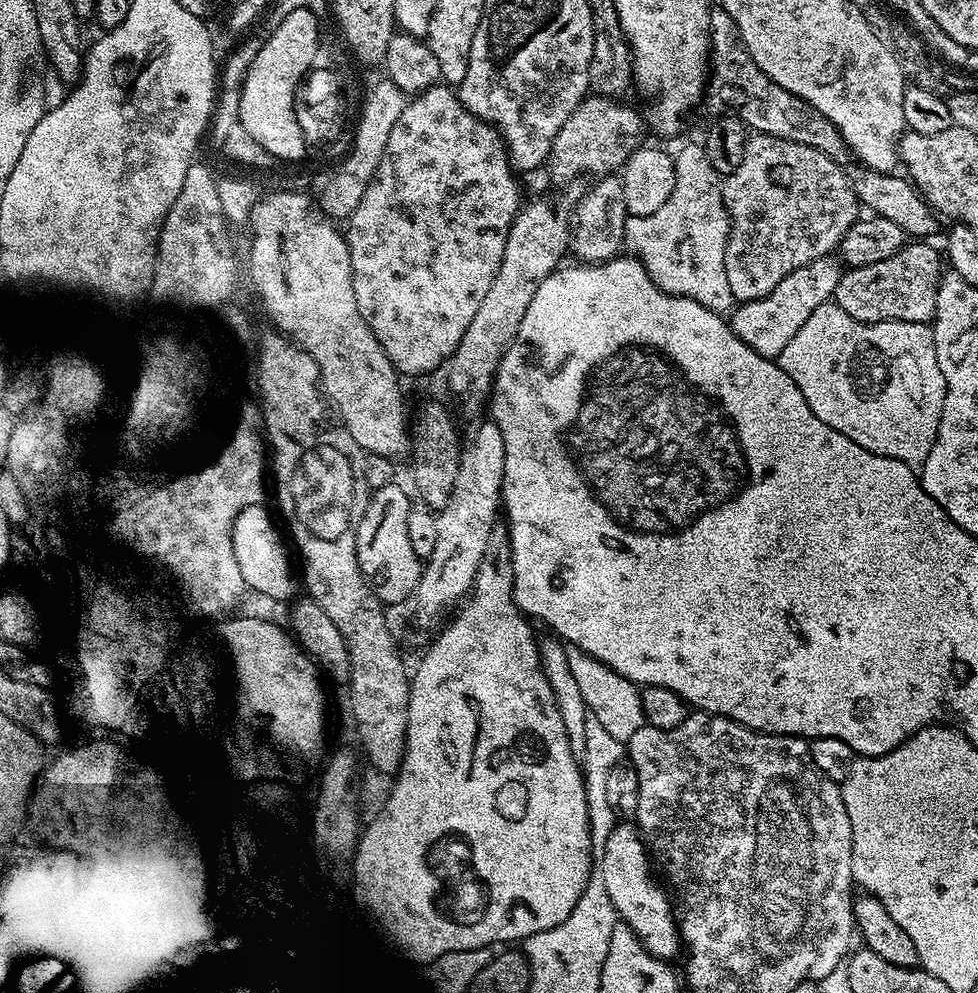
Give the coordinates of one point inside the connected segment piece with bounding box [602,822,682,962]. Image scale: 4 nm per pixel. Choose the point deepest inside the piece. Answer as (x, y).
(640, 901)

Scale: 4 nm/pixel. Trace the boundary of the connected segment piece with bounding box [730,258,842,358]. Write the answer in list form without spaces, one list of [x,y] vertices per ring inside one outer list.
[[[825,258],[806,262],[806,266],[790,270],[790,274],[786,274],[786,278],[782,278],[782,282],[778,282],[778,286],[770,290],[770,294],[737,303],[730,316],[732,329],[742,338],[744,344],[758,354],[779,358],[782,350],[786,350],[786,346],[794,338],[794,334],[802,330],[802,325],[809,320],[810,314],[814,314],[818,306],[829,303],[835,297],[841,275],[842,264],[839,259]]]

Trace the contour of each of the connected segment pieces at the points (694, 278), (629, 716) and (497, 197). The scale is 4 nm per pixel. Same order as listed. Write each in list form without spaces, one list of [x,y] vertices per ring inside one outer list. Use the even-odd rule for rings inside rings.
[[[699,143],[686,145],[685,148],[682,149],[680,153],[678,153],[678,152],[675,153],[674,159],[675,159],[675,164],[676,164],[676,181],[674,182],[674,190],[673,190],[673,193],[670,194],[670,198],[668,198],[666,200],[666,202],[663,203],[663,205],[661,207],[659,207],[659,209],[657,211],[654,212],[654,214],[646,214],[645,217],[629,215],[628,221],[626,222],[626,234],[624,235],[624,242],[625,242],[627,251],[629,253],[631,253],[631,255],[633,257],[635,257],[635,259],[640,260],[644,264],[644,269],[650,274],[650,278],[654,281],[654,283],[659,285],[659,287],[661,289],[663,289],[664,292],[670,292],[670,293],[674,294],[675,296],[685,296],[686,298],[690,298],[691,300],[698,302],[702,306],[706,306],[710,310],[714,310],[715,312],[724,314],[724,313],[727,313],[729,311],[729,309],[731,309],[733,307],[734,301],[732,299],[732,291],[730,290],[730,282],[726,282],[726,266],[724,265],[724,259],[726,258],[726,242],[728,241],[728,230],[729,230],[729,227],[730,227],[730,221],[729,221],[729,218],[728,218],[728,211],[726,210],[726,206],[722,202],[720,202],[720,201],[723,201],[723,199],[724,199],[724,190],[723,190],[723,187],[722,187],[722,177],[721,177],[720,173],[718,173],[714,170],[714,166],[712,166],[710,164],[710,158],[706,158],[706,154],[704,153],[704,149],[703,149],[703,147],[701,147],[701,145]],[[704,200],[716,200],[716,202],[720,202],[720,203],[716,204],[716,208],[700,208],[700,207],[703,206]],[[676,203],[693,204],[693,206],[696,207],[696,208],[676,208]]]
[[[569,647],[567,651],[571,668],[577,682],[579,682],[586,707],[591,710],[595,721],[606,729],[612,737],[618,738],[621,743],[631,741],[637,730],[644,727],[646,723],[642,696],[637,684],[613,670],[605,662],[581,651],[579,648]]]
[[[441,82],[430,86],[425,92],[415,93],[402,110],[398,122],[394,122],[394,130],[390,130],[390,139],[386,141],[386,154],[382,154],[382,162],[378,162],[376,177],[372,179],[370,186],[366,186],[362,202],[358,202],[351,216],[347,217],[346,235],[352,258],[354,296],[358,298],[358,310],[362,318],[366,318],[372,333],[380,339],[380,344],[395,364],[396,371],[405,377],[432,372],[443,360],[444,363],[451,361],[456,347],[462,342],[462,334],[466,334],[466,328],[478,314],[478,308],[485,301],[490,286],[494,286],[494,278],[502,266],[502,254],[506,250],[506,238],[510,234],[512,220],[522,207],[520,184],[516,179],[518,176],[512,161],[508,159],[508,147],[504,145],[499,127],[468,112],[455,87]]]

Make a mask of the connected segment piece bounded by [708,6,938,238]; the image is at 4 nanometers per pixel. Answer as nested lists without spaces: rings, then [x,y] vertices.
[[[713,7],[710,14],[710,96],[721,100],[725,109],[731,110],[740,117],[743,124],[747,124],[753,133],[761,136],[773,136],[790,142],[798,142],[818,150],[830,157],[835,164],[847,166],[848,179],[852,182],[852,189],[856,198],[869,213],[890,219],[900,226],[909,237],[920,238],[924,232],[924,220],[932,224],[938,219],[935,211],[929,210],[930,205],[919,192],[916,185],[903,175],[875,172],[873,168],[865,168],[859,162],[853,162],[854,157],[848,150],[848,144],[841,138],[840,131],[810,102],[790,94],[790,90],[782,90],[778,82],[774,82],[762,70],[758,70],[758,62],[750,58],[748,49],[742,42],[742,34],[738,34],[738,26],[730,14],[722,7]]]

